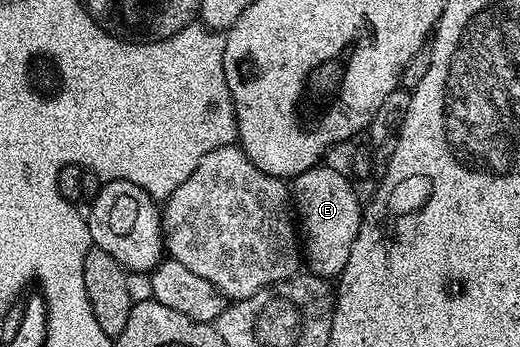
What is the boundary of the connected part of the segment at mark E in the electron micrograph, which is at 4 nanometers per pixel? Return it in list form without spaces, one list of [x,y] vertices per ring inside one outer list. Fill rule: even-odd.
[[[320,163],[306,169],[304,173],[298,173],[290,186],[289,192],[297,206],[297,217],[301,222],[305,265],[317,277],[338,278],[345,263],[349,263],[349,251],[353,251],[353,239],[357,239],[364,211],[364,206],[361,201],[359,205],[359,197],[351,186],[351,179],[348,174],[338,173],[326,163]]]

